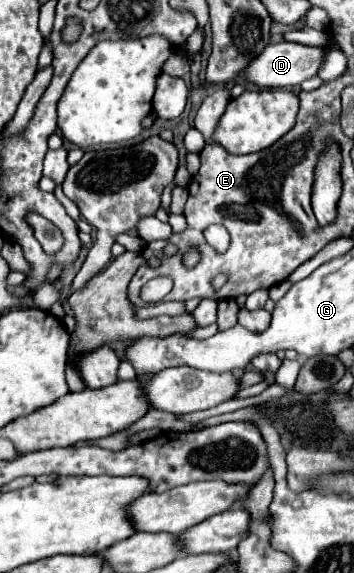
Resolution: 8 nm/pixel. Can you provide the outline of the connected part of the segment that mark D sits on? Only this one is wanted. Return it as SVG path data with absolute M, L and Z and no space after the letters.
M282 41L276 45L268 45L266 51L262 51L262 55L254 59L254 63L246 69L246 77L250 83L256 83L260 87L292 87L318 75L324 55L326 55L324 47L308 47L300 43Z

